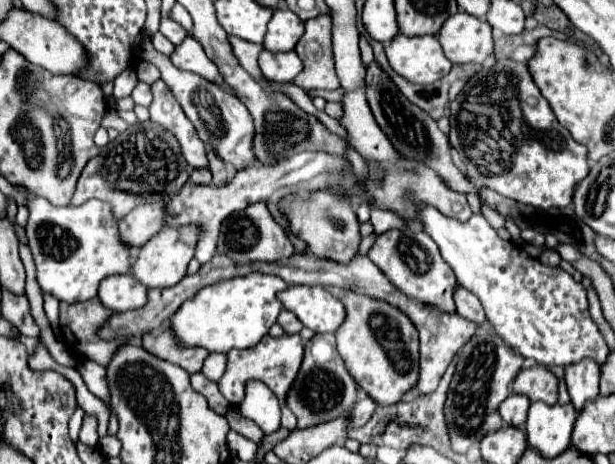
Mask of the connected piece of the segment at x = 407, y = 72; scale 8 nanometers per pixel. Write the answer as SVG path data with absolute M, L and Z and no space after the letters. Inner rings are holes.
M398 33L386 45L386 57L398 75L422 85L434 83L452 67L434 35L406 37Z

